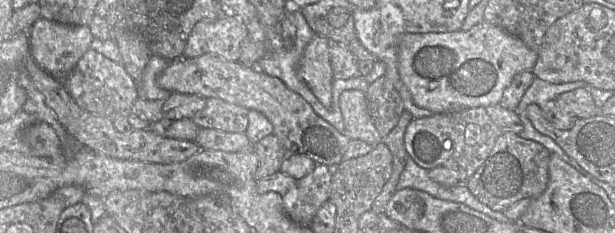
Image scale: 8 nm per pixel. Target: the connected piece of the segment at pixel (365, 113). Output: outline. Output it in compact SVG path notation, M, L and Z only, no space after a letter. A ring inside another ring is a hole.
M357 89L345 90L340 94L339 106L345 133L350 139L359 139L372 146L383 141L370 116L366 93Z

